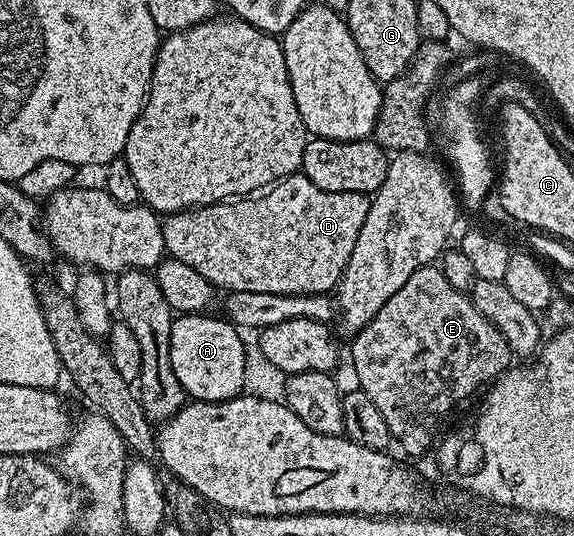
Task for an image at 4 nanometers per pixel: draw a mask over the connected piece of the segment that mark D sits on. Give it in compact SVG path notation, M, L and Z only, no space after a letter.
M298 172L289 175L288 178L281 179L280 182L268 187L268 189L258 193L256 196L242 196L232 200L216 202L210 206L194 206L192 210L180 210L177 214L168 215L161 224L163 228L163 240L165 241L165 252L170 258L183 260L183 264L191 264L191 268L195 268L195 272L199 272L199 276L203 276L214 288L221 289L222 286L222 291L225 292L238 290L239 292L275 292L276 294L329 294L336 287L337 283L341 281L341 273L347 268L347 260L351 260L351 252L355 252L355 240L359 240L359 228L363 228L363 220L367 220L370 201L370 195L360 194L359 192L323 192L323 188L315 188L315 184L311 184L311 180L307 180L305 174Z

